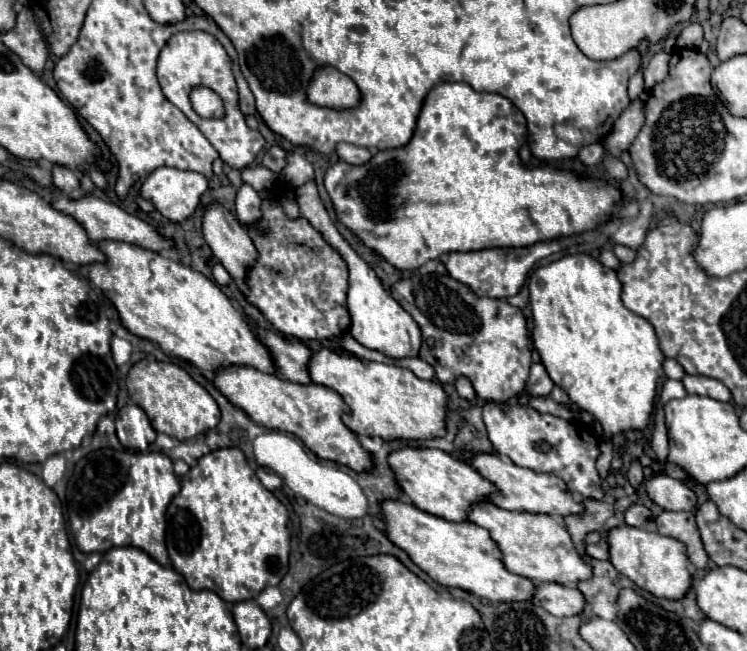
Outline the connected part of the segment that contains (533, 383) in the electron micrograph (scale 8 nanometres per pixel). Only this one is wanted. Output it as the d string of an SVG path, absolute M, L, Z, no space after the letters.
M534 363L534 373L530 373L528 381L526 381L526 387L524 387L524 393L528 397L548 397L550 391L552 391L554 383L550 381L546 369L542 363Z

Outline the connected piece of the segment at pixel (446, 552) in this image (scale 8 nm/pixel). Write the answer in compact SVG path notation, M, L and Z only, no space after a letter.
M384 501L382 509L388 527L386 535L390 537L390 541L404 549L410 559L436 583L444 587L458 587L474 593L476 597L498 603L522 603L534 599L534 581L514 575L504 567L502 551L498 549L490 533L486 533L486 529L474 525L472 521L450 523L404 501Z

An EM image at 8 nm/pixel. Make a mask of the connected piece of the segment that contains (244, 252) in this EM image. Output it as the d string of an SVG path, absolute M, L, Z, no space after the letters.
M212 203L210 207L206 207L204 213L206 213L204 221L202 221L204 239L210 245L212 253L218 257L218 261L226 267L226 271L236 281L246 281L248 279L248 271L256 265L256 259L258 259L258 251L256 251L256 247L254 247L248 231L218 203Z

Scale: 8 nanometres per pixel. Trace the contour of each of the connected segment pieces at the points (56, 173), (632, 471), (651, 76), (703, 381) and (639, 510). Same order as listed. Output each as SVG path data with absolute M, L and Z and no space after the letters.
M56 165L54 171L52 171L52 177L54 177L54 185L56 185L62 193L66 193L66 195L72 195L72 193L80 187L78 175L76 175L72 169L68 169L68 167Z
M632 461L630 469L628 469L628 481L632 483L634 489L638 489L638 487L642 485L642 479L644 479L644 475L642 475L642 467L640 467L640 463L638 463L638 461Z
M658 51L652 59L650 59L650 63L648 63L648 67L646 67L646 71L644 71L644 81L646 81L646 89L652 89L658 81L662 81L664 77L666 77L666 73L668 73L668 53L666 51Z
M686 375L682 379L684 387L688 393L694 393L694 395L706 395L706 397L712 397L712 399L718 399L718 401L730 401L730 391L724 383L720 383L718 379L712 379L712 377L704 377L704 375Z
M640 503L632 505L626 511L626 523L632 525L632 527L644 527L644 523L646 523L648 517L650 517L650 511L644 505L640 505Z

